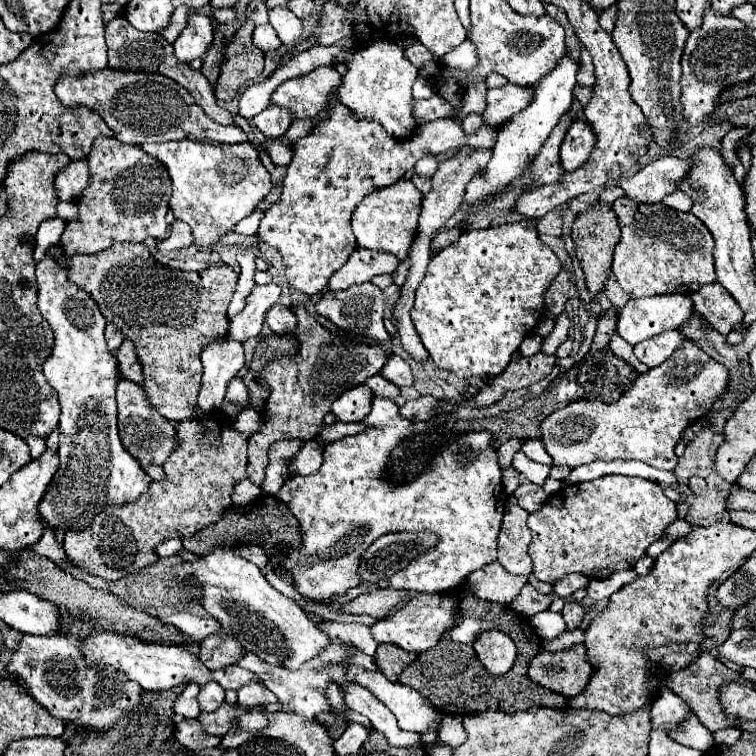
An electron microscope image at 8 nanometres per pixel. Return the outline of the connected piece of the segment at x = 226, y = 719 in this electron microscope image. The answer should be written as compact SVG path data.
M221 704L215 712L201 712L201 716L197 718L203 726L203 730L207 730L207 734L213 736L223 736L227 734L227 730L235 724L237 716L243 714L247 708L239 708L239 706L229 706L229 704Z

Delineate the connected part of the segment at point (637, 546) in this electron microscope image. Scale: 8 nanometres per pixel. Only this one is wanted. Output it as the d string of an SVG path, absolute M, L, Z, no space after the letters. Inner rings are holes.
M603 476L591 482L565 486L539 508L539 512L529 514L529 528L531 528L531 544L529 556L533 560L533 574L537 580L555 584L567 574L583 574L587 578L609 578L619 570L631 570L639 558L647 554L647 548L663 538L669 524L677 520L677 506L665 494L661 484L643 480L643 478L629 478L629 476Z

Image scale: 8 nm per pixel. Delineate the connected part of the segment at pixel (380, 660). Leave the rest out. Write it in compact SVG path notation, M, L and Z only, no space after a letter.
M379 644L377 654L375 654L375 662L379 666L379 670L383 670L383 674L387 676L387 680L397 682L399 674L413 664L417 658L415 652L407 652L395 644Z

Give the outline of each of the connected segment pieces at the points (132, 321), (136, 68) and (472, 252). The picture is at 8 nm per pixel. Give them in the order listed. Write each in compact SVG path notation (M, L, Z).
M123 242L115 244L109 250L97 252L97 254L75 254L63 264L69 268L71 282L91 294L91 298L99 304L103 316L107 322L117 324L125 338L131 338L137 346L137 354L143 366L143 386L147 392L147 398L157 408L159 414L169 418L171 422L183 422L187 418L195 416L197 408L197 394L199 394L199 382L203 378L203 364L201 364L201 352L211 342L227 338L227 304L231 300L231 294L237 284L237 272L231 266L215 266L207 268L203 272L181 272L171 270L163 264L159 264L149 248L143 242Z
M119 16L115 20L109 22L109 26L105 28L105 40L107 40L107 48L109 48L109 64L107 68L115 68L115 70L131 70L131 72L155 72L155 74L163 74L167 78L173 78L177 84L183 84L187 90L191 90L195 102L205 110L205 114L217 122L217 124L225 124L225 126L235 126L233 122L233 114L227 112L225 108L221 108L217 104L217 98L215 94L211 92L211 84L209 80L193 70L191 66L187 64L181 64L175 54L173 54L173 48L171 44L157 32L139 32L135 30L127 18Z
M515 222L515 224L505 224L505 226L495 226L495 228L485 228L485 230L465 230L457 242L453 242L451 246L443 248L441 252L433 254L431 256L431 262L427 266L427 272L425 272L425 278L423 282L419 284L417 288L417 294L415 294L415 304L411 308L411 320L415 324L415 330L423 342L423 346L427 348L431 360L435 362L437 368L441 370L447 370L447 372L453 372L457 374L459 378L471 378L471 376L481 376L481 378L495 378L499 376L507 366L509 362L515 358L515 354L519 352L519 346L521 342L537 328L539 320L545 316L545 292L547 288L551 286L551 282L555 280L555 276L559 274L561 270L561 262L559 258L555 256L555 252L545 244L541 242L537 230L527 224L527 222Z

